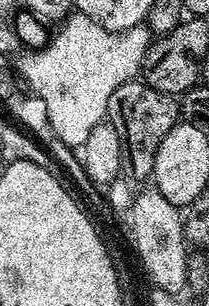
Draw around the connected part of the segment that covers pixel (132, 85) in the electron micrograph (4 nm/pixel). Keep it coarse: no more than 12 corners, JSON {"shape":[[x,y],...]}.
{"shape":[[128,79],[109,95],[106,120],[122,172],[143,181],[180,120],[172,94]]}

